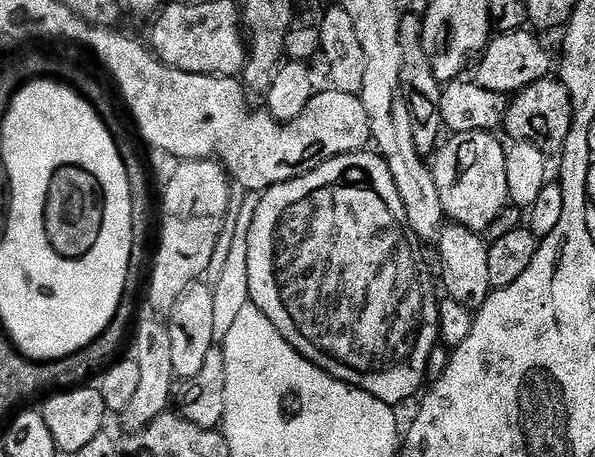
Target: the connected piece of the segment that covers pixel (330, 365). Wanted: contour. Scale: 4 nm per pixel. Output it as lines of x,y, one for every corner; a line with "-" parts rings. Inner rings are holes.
364,148
355,154
337,156
305,176
262,191
255,206
256,214
253,216
248,240
250,305
261,308
261,312
265,312
269,320
273,320
277,332
281,332
281,336
285,336
285,340
289,340
289,344
293,344
293,348
297,348
301,356
305,356
313,365
322,368
326,374
332,374
337,380
361,388
369,392
369,396
377,396
377,400
389,404
392,408
399,408
402,402
409,401
415,393
418,395
428,381
427,365
430,353
441,342
440,299
435,298
434,286
437,286
437,282
436,279
435,282
431,279
431,274
427,271
427,258
423,255
424,247
413,232
413,228
409,228
409,220
405,216
405,204
401,204
401,192
397,192
397,184
393,184
393,172
389,172
389,164
383,159
382,154

